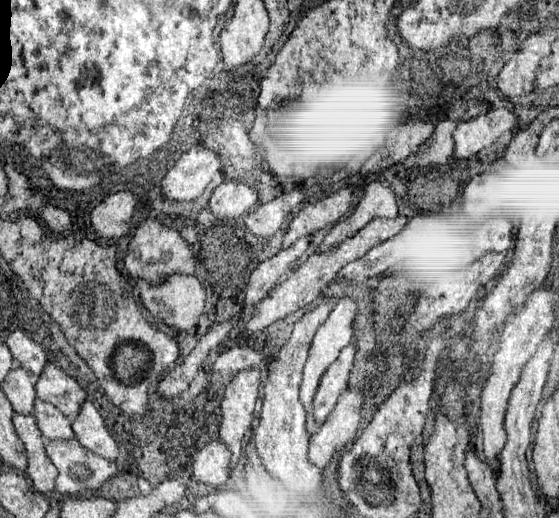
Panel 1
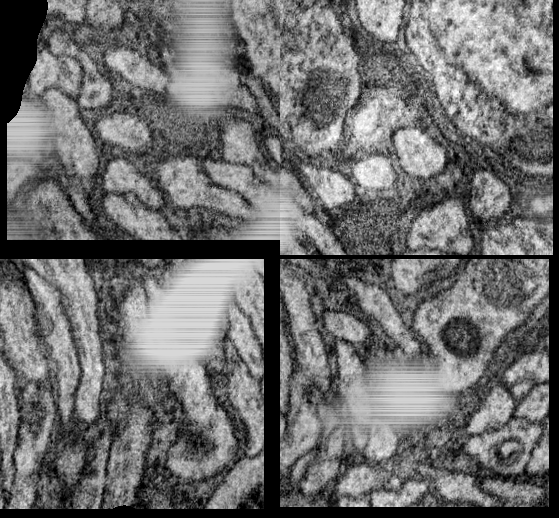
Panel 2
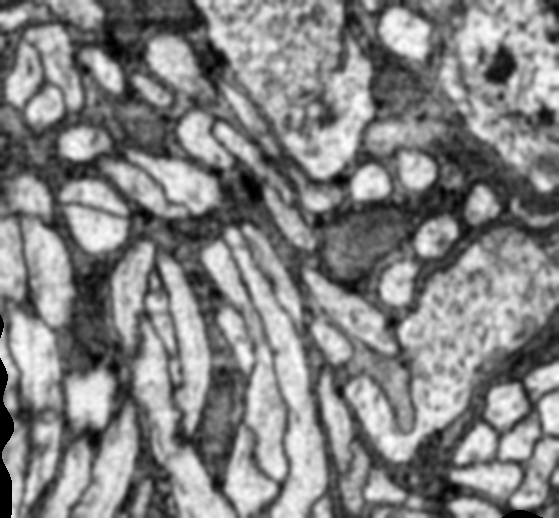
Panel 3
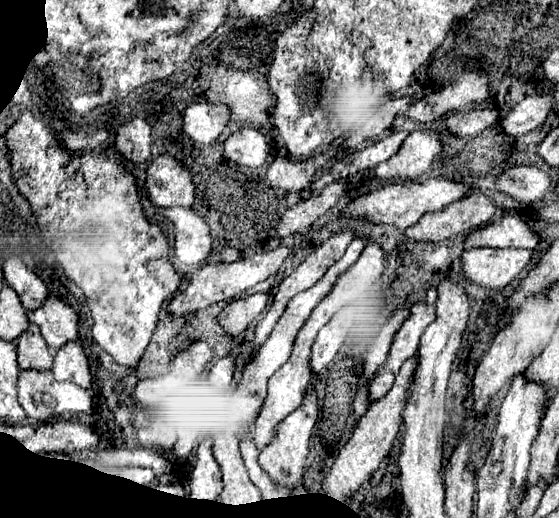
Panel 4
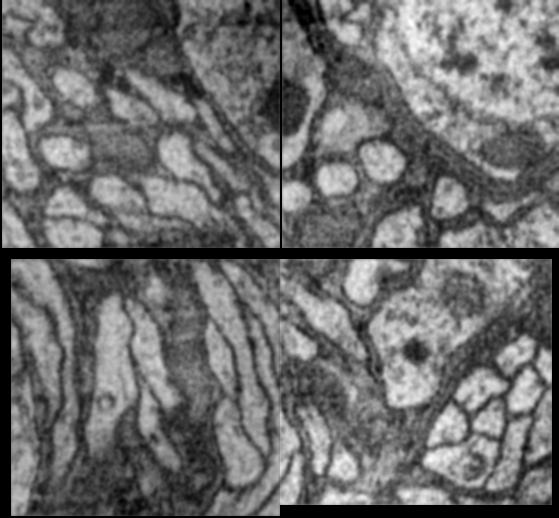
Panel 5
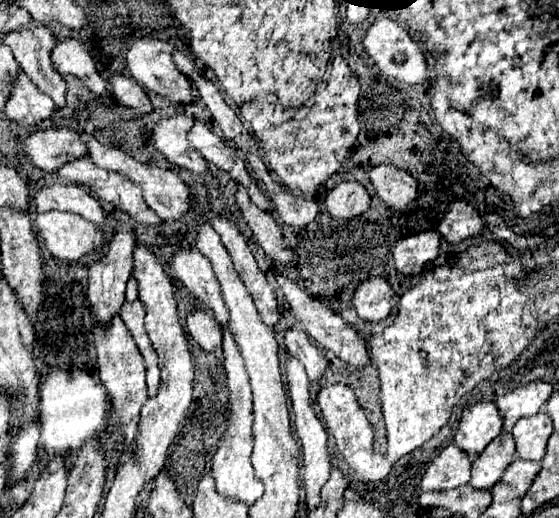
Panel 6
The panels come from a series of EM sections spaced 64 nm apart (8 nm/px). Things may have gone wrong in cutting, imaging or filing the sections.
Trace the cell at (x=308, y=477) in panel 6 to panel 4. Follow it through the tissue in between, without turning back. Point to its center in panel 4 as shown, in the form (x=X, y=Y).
(x=219, y=377)

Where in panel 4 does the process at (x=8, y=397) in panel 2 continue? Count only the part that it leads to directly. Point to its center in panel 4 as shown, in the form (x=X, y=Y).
(x=545, y=448)

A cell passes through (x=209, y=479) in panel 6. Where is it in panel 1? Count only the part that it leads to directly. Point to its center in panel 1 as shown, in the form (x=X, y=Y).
(x=341, y=426)

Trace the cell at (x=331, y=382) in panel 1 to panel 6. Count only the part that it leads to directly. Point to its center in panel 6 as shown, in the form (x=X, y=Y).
(x=203, y=330)

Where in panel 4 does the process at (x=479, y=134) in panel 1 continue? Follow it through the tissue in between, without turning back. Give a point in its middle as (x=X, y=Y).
(x=528, y=115)

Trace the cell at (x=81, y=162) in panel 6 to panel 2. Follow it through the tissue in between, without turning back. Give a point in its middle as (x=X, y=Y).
(x=183, y=179)

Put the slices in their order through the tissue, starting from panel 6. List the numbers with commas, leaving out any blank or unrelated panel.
6, 3, 4, 5, 2, 1

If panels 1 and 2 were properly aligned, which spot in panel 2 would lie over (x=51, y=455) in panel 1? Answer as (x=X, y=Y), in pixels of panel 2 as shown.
(x=539, y=435)

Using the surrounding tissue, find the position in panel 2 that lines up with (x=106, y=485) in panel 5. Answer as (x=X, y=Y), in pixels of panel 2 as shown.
(x=119, y=458)

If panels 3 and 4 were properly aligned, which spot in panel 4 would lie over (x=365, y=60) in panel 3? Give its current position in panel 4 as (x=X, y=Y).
(x=287, y=28)

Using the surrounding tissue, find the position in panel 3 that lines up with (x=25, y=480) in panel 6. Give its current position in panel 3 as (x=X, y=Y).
(x=51, y=470)

